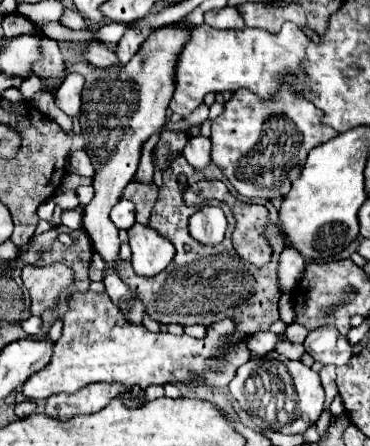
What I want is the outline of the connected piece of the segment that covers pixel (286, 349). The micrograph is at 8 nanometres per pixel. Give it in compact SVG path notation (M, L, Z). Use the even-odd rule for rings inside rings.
M281 341L277 347L275 347L275 351L279 351L283 357L287 357L287 359L301 359L301 355L305 353L305 349L303 349L303 345L293 345L293 343L289 343L289 341Z

